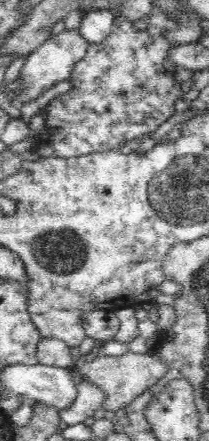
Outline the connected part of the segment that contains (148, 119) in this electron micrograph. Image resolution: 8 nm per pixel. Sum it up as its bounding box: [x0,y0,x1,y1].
[36,16,182,159]

